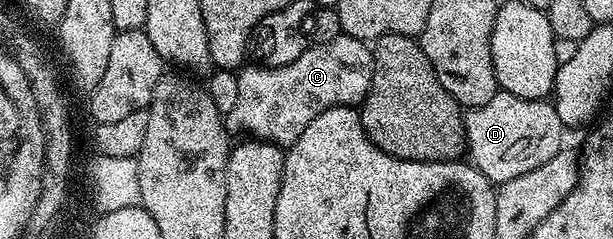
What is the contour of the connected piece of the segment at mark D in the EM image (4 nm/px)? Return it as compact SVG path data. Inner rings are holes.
M498 91L491 102L468 109L464 118L468 159L497 186L527 174L527 170L535 170L535 166L543 166L563 146L563 125L548 99L524 100L510 92Z

